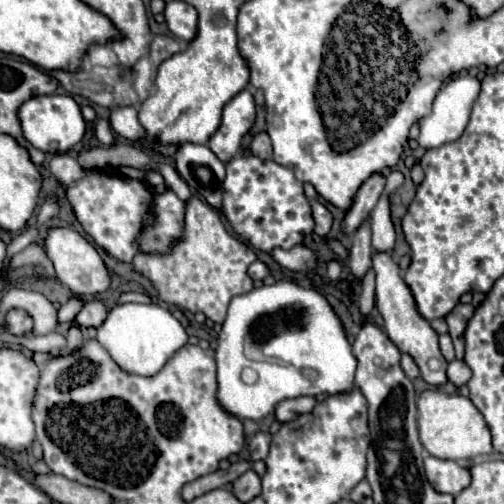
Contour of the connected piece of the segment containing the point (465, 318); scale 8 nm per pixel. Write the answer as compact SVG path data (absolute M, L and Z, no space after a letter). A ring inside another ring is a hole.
M457 304L447 316L447 324L449 324L449 334L453 338L453 344L455 344L455 354L457 354L457 360L463 360L463 350L465 350L465 338L463 338L463 332L465 332L465 326L469 322L469 318L473 316L475 308L471 304Z

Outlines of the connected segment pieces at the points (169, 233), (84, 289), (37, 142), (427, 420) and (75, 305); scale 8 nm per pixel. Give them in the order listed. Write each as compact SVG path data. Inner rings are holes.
M167 190L163 194L155 194L155 216L157 216L157 220L151 228L143 228L143 236L139 238L139 248L143 252L167 252L181 238L183 212L185 212L185 202L179 200L173 190Z
M51 228L47 234L47 256L55 266L59 282L69 286L73 294L79 296L97 296L101 292L107 292L111 288L111 276L109 270L95 250L93 244L89 244L79 232L71 228Z
M63 94L35 96L27 100L19 108L19 120L21 120L25 140L43 152L49 152L51 142L59 144L59 152L67 152L71 146L81 142L81 138L85 136L85 120L81 120L79 104L71 96L63 96Z
M425 390L417 400L419 408L419 438L431 456L443 460L477 458L493 452L491 432L475 408L475 404L461 394L447 394L439 390Z
M72 297L67 303L58 310L58 322L64 323L74 319L81 310L83 302L76 297Z

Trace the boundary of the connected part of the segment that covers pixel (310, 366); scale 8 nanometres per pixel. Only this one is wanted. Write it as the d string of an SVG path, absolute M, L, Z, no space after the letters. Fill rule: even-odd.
M281 280L273 286L261 286L247 294L235 296L229 304L227 318L223 322L219 340L217 340L217 382L219 404L233 416L245 420L263 420L275 410L275 406L285 398L297 396L321 396L321 394L339 394L353 388L353 376L357 360L351 352L351 344L343 332L341 320L329 306L329 302L311 288L303 288L295 282ZM251 368L257 374L253 384L243 382L243 370Z

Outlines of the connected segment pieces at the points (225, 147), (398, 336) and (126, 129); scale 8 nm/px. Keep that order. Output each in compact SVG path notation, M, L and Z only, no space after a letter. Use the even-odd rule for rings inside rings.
M243 90L223 108L221 128L215 132L215 136L211 136L207 146L221 162L231 160L239 150L241 138L247 134L253 122L255 122L255 102L251 92Z
M373 252L371 268L375 272L375 306L385 320L387 336L393 340L393 344L401 352L407 352L407 354L413 356L413 360L417 362L425 382L429 382L433 386L443 386L447 382L447 376L445 376L447 360L443 358L443 354L439 350L439 342L437 342L439 336L431 328L431 324L419 314L413 292L405 284L405 280L401 278L401 270L395 264L391 252Z
M117 106L111 110L111 128L117 136L135 142L143 136L143 126L137 120L137 110L133 106Z

